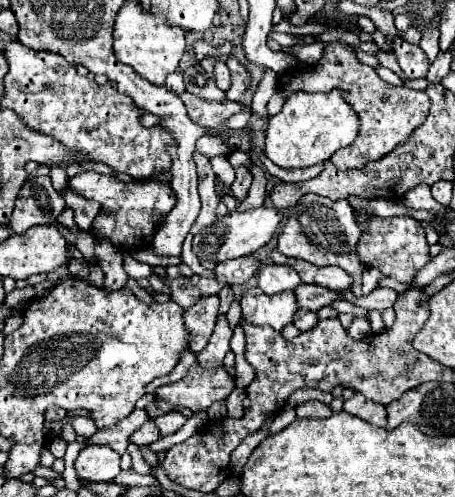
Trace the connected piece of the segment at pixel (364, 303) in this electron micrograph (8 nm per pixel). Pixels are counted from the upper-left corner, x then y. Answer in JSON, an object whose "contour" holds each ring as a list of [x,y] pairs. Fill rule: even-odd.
{"contour":[[[376,288],[370,294],[356,297],[351,291],[337,291],[343,299],[351,301],[351,303],[363,307],[367,310],[379,310],[384,311],[394,305],[398,293],[390,288]]]}

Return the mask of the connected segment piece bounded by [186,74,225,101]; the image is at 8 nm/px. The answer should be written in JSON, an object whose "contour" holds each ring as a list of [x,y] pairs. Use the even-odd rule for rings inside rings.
{"contour":[[[209,74],[207,77],[207,82],[203,87],[195,86],[193,83],[188,83],[186,84],[186,91],[192,95],[211,101],[225,99],[225,92],[220,90],[215,85],[215,82],[211,79]]]}

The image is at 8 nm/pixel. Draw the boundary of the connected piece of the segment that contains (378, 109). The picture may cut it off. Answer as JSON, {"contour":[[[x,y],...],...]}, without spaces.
{"contour":[[[329,43],[325,47],[325,55],[317,65],[311,67],[297,67],[291,69],[287,73],[283,73],[279,77],[279,87],[287,93],[295,93],[295,91],[311,91],[315,93],[317,89],[321,91],[329,91],[329,89],[349,89],[349,103],[353,105],[353,109],[357,111],[359,119],[361,119],[361,127],[359,127],[359,135],[357,139],[345,147],[339,149],[337,153],[333,153],[331,163],[339,169],[359,169],[369,161],[377,161],[383,155],[387,155],[395,145],[403,143],[427,117],[429,113],[429,97],[425,91],[415,91],[409,89],[405,85],[397,87],[397,85],[389,85],[385,83],[373,67],[363,65],[355,59],[351,47],[347,47],[345,43]]]}

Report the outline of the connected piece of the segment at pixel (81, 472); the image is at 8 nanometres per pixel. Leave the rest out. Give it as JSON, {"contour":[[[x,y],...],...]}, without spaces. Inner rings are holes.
{"contour":[[[87,445],[79,451],[75,461],[77,475],[89,481],[111,481],[119,475],[119,453],[105,445]]]}

